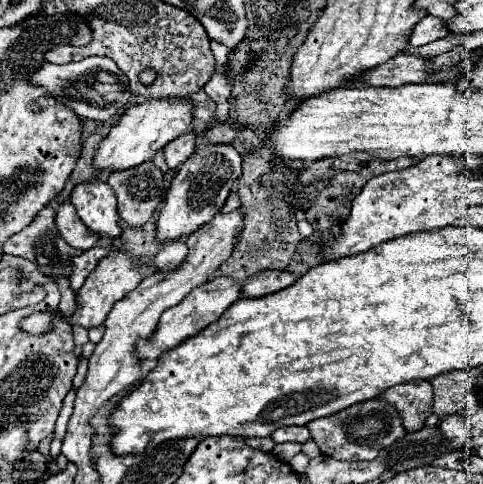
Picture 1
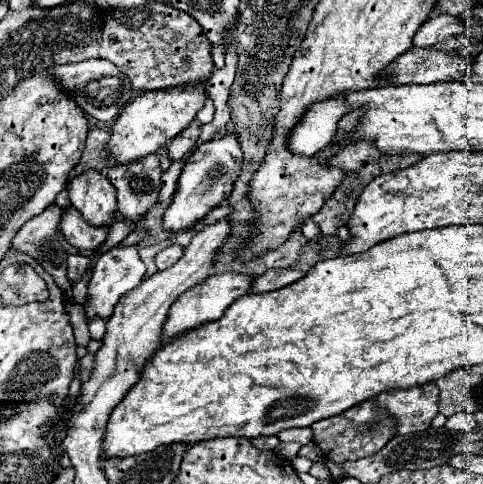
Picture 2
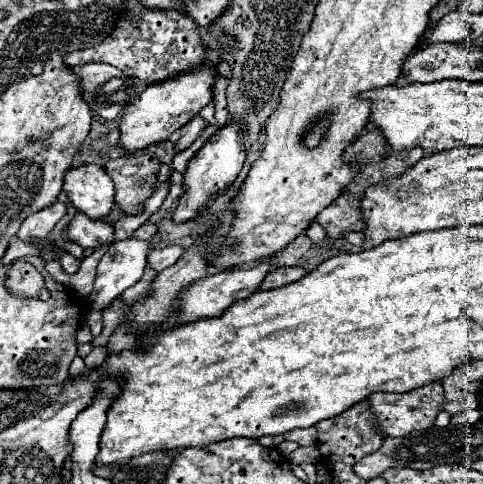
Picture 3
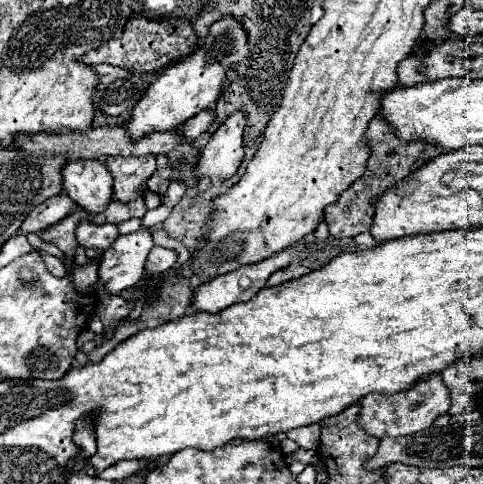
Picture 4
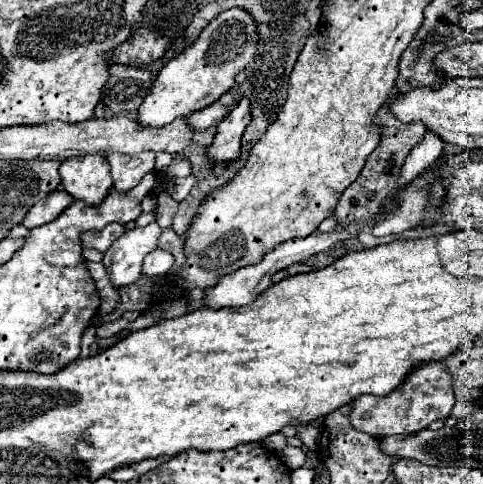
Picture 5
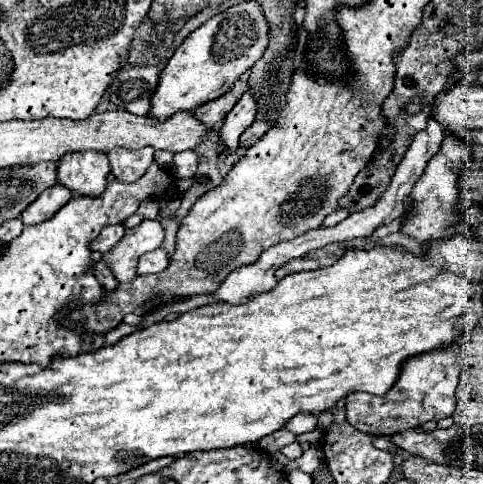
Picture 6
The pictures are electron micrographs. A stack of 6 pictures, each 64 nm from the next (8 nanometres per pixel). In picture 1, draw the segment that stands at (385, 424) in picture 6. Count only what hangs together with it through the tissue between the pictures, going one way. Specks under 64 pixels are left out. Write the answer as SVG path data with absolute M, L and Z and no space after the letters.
M428 380L392 386L382 394L382 398L396 406L408 432L420 430L424 420L432 414L432 386Z

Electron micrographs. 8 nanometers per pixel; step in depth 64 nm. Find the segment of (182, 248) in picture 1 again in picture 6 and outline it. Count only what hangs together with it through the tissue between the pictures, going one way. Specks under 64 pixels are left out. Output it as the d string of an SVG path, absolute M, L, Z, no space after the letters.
M162 248L144 254L138 262L138 274L158 274L168 268L168 252Z

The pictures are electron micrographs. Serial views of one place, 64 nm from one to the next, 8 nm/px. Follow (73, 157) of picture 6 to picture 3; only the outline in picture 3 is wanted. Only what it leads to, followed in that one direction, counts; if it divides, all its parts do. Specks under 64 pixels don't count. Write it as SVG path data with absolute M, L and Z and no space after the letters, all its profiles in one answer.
M100 166L70 168L66 172L64 190L74 208L92 220L108 216L114 208L114 184Z

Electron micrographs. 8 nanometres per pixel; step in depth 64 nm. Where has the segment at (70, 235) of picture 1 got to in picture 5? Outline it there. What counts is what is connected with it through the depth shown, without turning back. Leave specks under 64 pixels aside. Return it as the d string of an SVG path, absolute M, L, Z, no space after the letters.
M108 224L100 232L84 232L80 236L80 240L82 240L84 248L96 248L100 252L106 252L106 248L110 248L112 242L116 238L120 238L122 234L124 234L124 226L120 226L120 224Z

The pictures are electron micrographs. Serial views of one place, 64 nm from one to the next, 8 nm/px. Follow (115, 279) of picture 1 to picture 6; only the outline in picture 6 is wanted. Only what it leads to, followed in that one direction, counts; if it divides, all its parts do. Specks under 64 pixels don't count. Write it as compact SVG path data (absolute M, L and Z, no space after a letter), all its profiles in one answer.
M146 220L138 228L126 230L126 236L104 254L104 262L112 270L116 282L134 280L138 258L150 250L160 248L164 240L164 230L158 220Z

